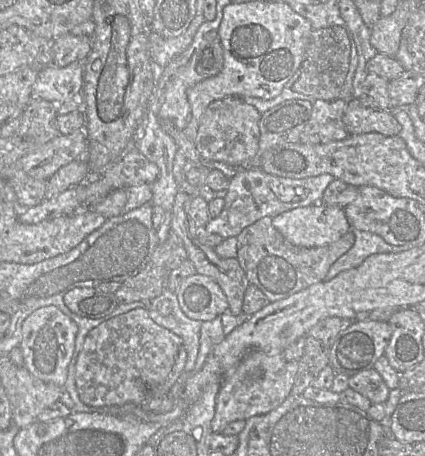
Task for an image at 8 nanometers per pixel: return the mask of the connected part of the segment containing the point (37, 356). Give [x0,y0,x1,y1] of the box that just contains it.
[19,305,77,387]

